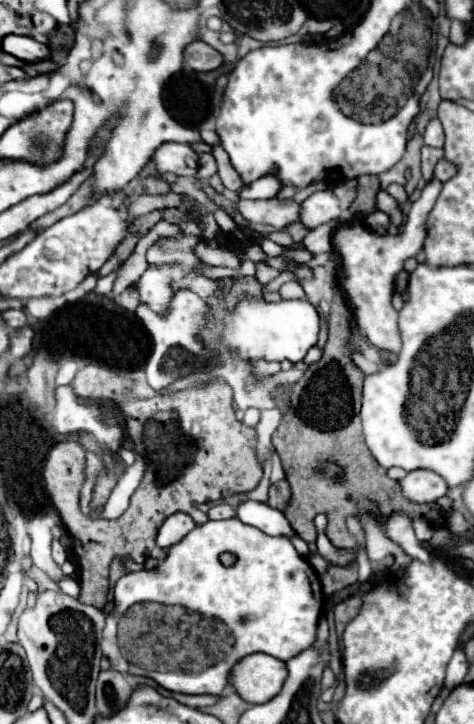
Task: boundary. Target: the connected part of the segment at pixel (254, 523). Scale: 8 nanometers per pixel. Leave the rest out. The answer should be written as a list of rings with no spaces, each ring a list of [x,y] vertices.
[[[243,501],[235,507],[235,513],[239,521],[251,527],[257,527],[267,535],[287,535],[287,537],[293,535],[293,529],[285,519],[285,515],[267,503]]]

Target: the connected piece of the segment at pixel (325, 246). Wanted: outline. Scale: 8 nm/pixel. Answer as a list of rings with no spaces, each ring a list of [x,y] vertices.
[[[337,219],[337,221],[333,221],[333,223],[325,223],[325,225],[315,227],[313,231],[309,231],[309,233],[305,235],[305,239],[301,241],[303,249],[309,251],[309,253],[313,253],[313,255],[317,255],[317,253],[329,253],[329,251],[333,249],[333,245],[331,245],[331,235],[333,235],[333,231],[335,231],[335,227],[337,227],[339,223],[341,223],[341,221]]]

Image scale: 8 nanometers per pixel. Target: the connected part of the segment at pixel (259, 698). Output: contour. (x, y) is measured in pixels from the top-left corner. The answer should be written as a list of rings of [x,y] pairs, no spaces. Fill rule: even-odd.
[[[253,653],[231,667],[229,679],[243,701],[267,703],[277,691],[281,691],[285,675],[285,661],[265,653]]]

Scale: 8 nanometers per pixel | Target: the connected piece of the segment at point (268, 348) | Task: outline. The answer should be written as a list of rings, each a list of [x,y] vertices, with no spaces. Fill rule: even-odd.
[[[243,293],[237,299],[235,307],[225,313],[221,339],[245,363],[257,363],[261,359],[277,363],[287,359],[291,363],[297,363],[317,343],[317,335],[319,335],[319,315],[309,301],[281,299],[277,303],[267,303],[263,297]],[[259,333],[261,343],[253,343],[253,339],[257,339]]]

